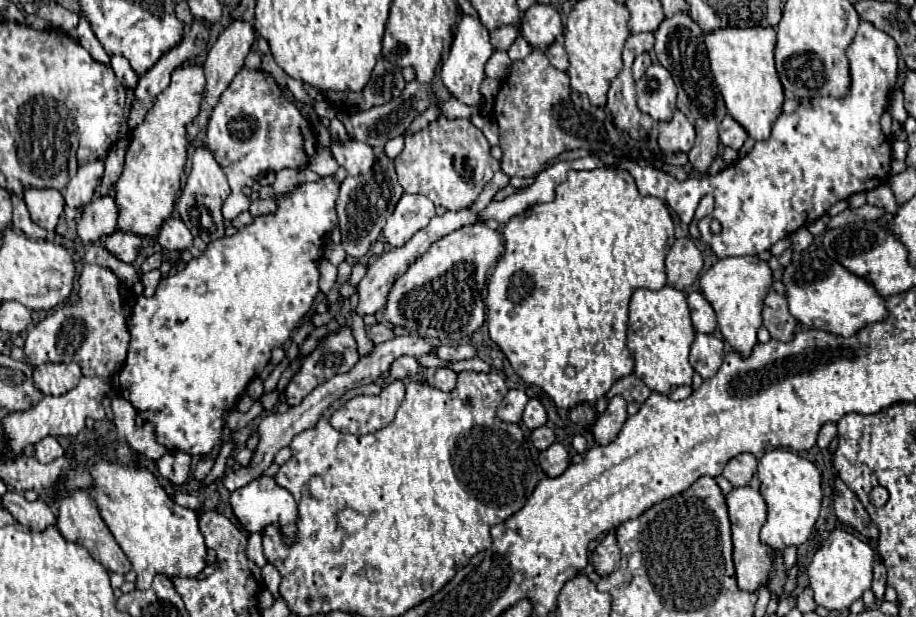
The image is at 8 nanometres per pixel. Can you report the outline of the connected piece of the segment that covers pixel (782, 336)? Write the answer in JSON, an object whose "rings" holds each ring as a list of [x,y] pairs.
{"rings":[[[774,289],[768,293],[762,311],[764,327],[770,331],[776,341],[790,341],[794,337],[798,321],[788,311],[788,301],[784,295],[778,295]]]}

